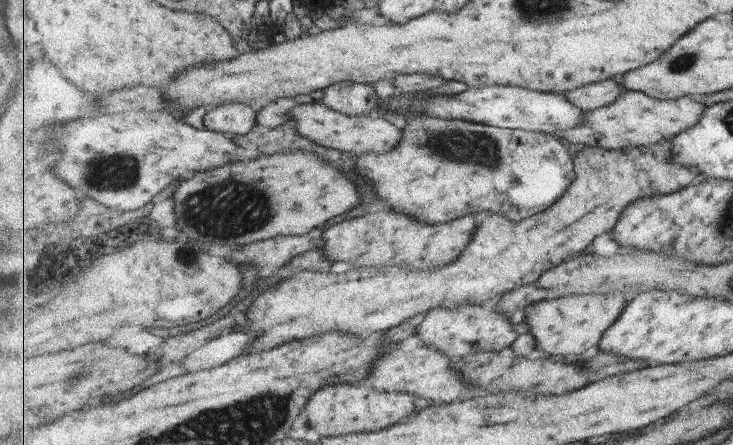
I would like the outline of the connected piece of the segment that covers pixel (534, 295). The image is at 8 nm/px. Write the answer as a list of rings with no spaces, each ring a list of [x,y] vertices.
[[[536,283],[521,286],[515,292],[504,294],[495,306],[495,312],[503,312],[505,318],[509,316],[513,324],[525,324],[525,332],[529,333],[527,328],[527,308],[532,304],[549,300],[549,290],[541,290]]]

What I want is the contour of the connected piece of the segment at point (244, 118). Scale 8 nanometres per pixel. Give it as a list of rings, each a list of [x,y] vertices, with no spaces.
[[[225,103],[209,109],[204,116],[205,128],[225,136],[247,136],[258,124],[260,105]]]

